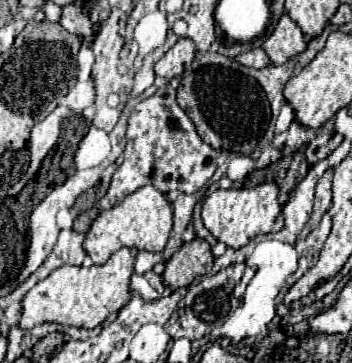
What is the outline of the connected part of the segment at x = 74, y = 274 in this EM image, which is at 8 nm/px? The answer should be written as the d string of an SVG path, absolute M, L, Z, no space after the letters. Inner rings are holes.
M123 247L111 255L105 265L91 267L59 267L47 279L39 281L21 301L19 329L33 329L41 323L59 323L81 329L99 327L109 315L117 313L129 299L129 279L133 275L133 253Z

